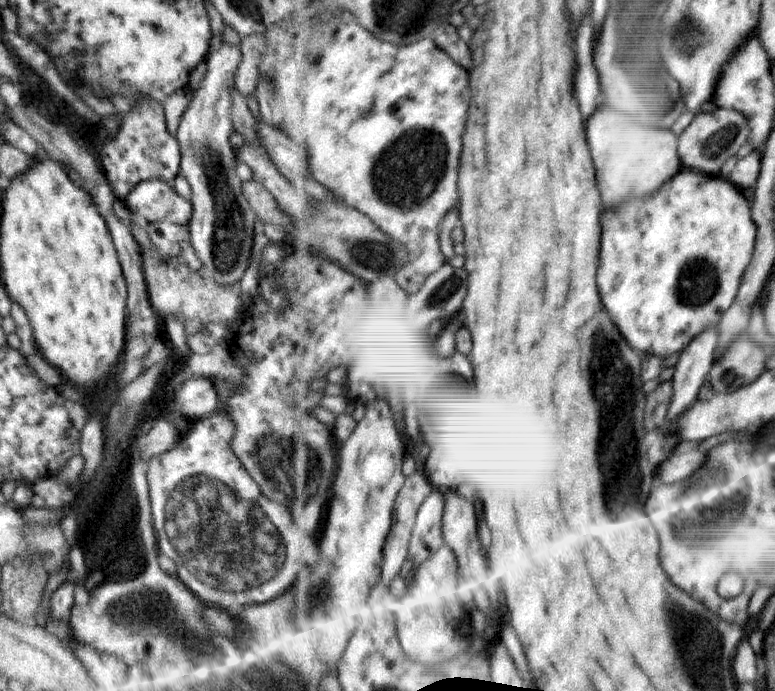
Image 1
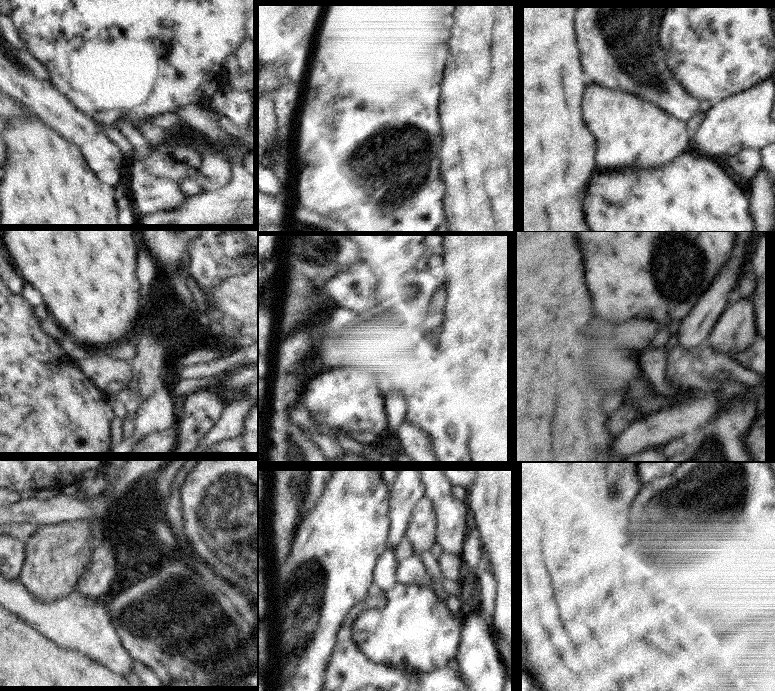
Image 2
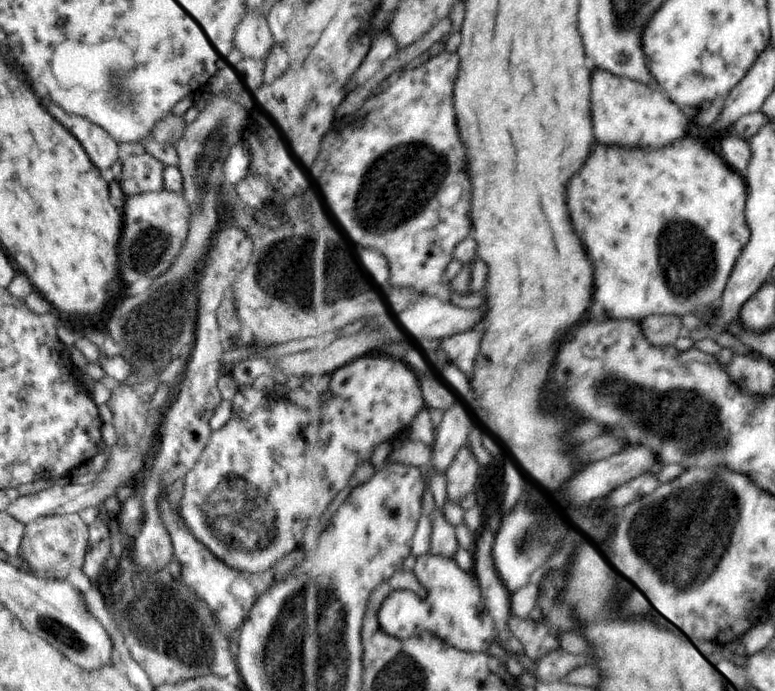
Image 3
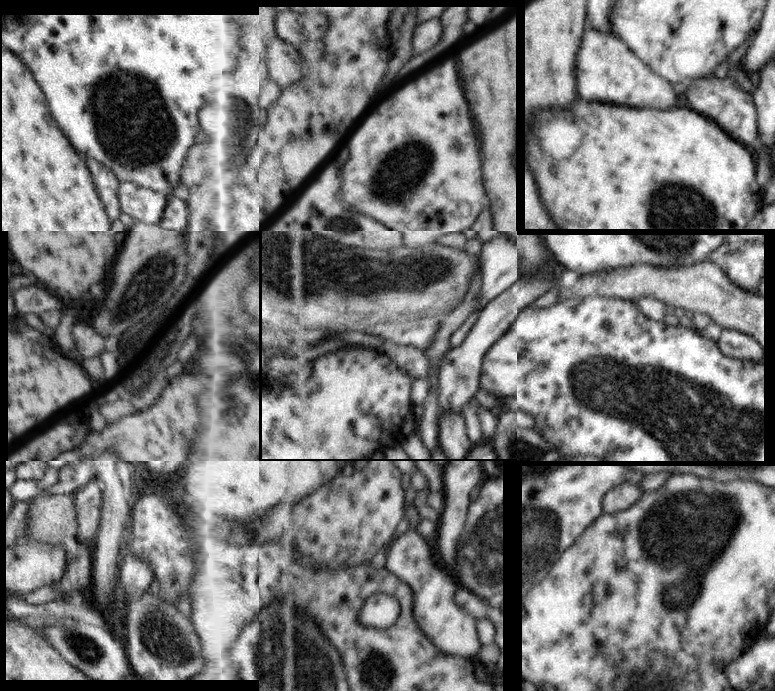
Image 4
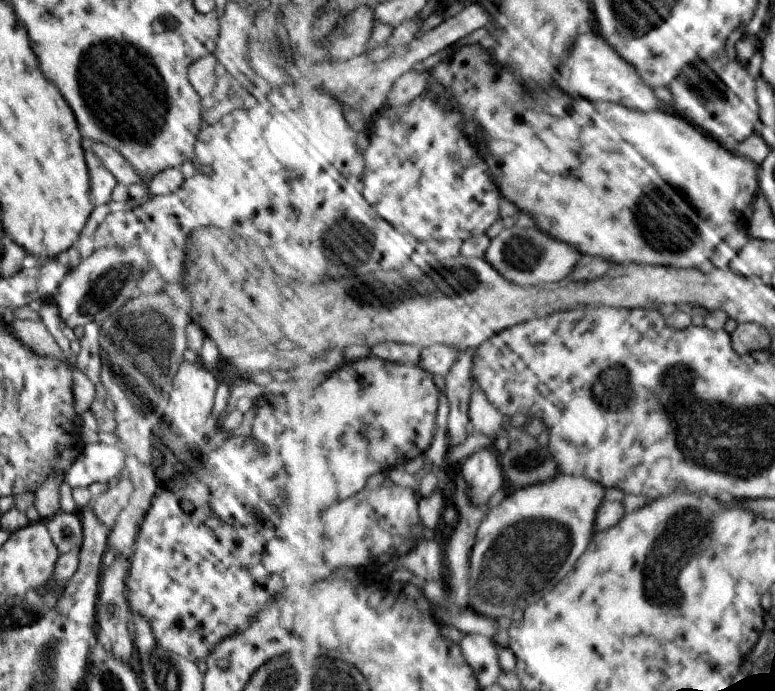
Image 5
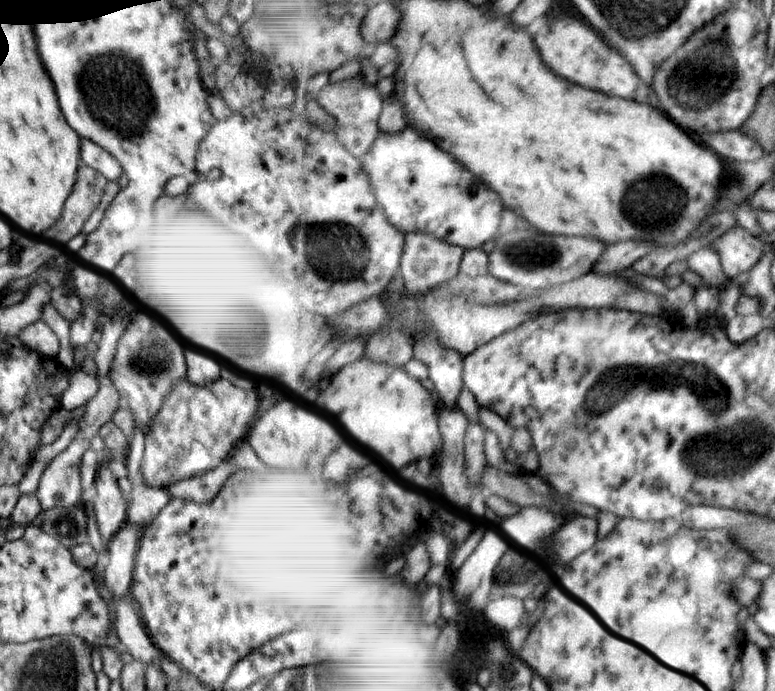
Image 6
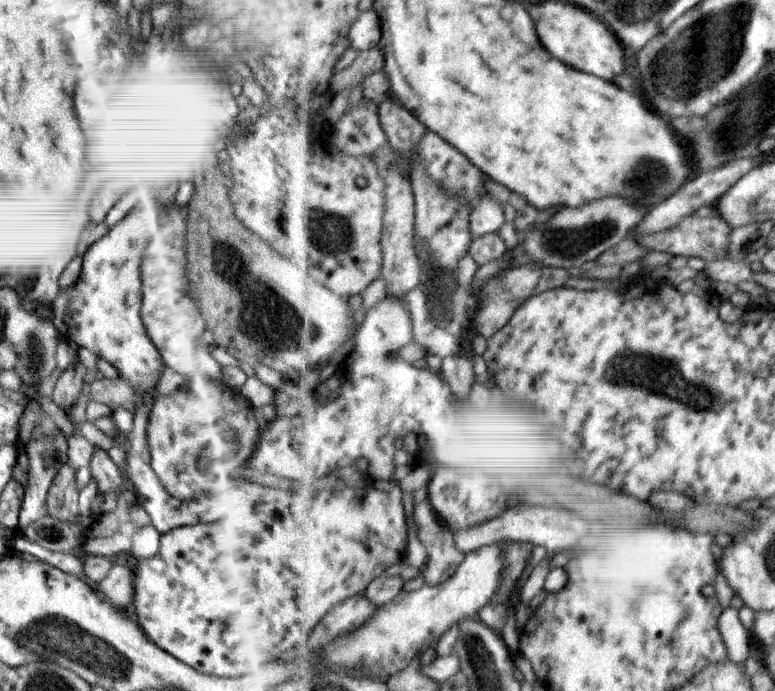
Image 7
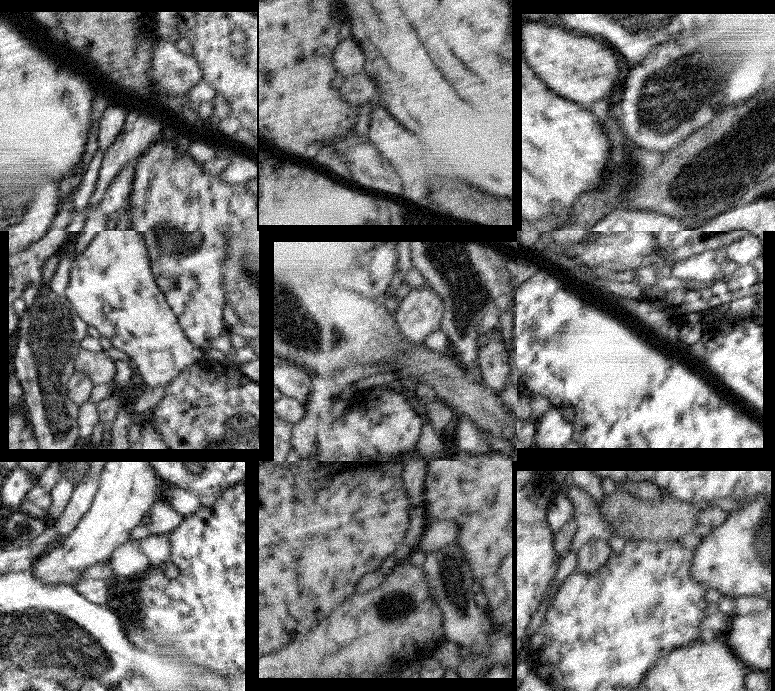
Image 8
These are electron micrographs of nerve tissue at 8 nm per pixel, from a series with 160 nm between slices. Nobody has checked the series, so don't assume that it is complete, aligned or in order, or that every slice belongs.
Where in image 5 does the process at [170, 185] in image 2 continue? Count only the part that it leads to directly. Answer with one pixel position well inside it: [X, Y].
[126, 175]

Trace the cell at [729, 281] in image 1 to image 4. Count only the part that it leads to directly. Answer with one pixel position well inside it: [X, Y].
[647, 184]

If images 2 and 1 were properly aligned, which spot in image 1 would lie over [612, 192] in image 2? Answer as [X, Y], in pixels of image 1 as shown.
[613, 194]

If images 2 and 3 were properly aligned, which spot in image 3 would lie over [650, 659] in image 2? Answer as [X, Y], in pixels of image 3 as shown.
[651, 647]

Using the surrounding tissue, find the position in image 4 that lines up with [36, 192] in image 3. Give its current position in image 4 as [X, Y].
[40, 222]

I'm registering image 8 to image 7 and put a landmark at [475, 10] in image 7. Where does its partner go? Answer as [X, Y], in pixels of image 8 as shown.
[467, 19]

